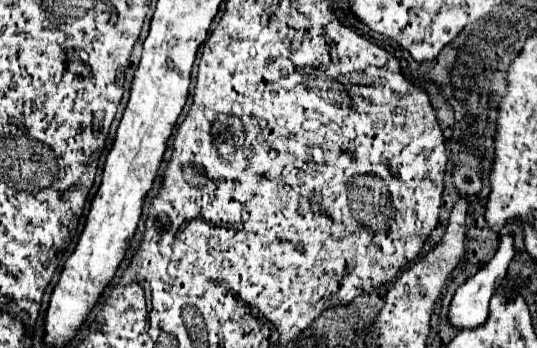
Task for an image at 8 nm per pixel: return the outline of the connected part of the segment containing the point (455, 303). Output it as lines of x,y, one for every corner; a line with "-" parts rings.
504,235
496,255
492,257
492,261
484,269
480,269
474,277
470,277
462,287
456,289
456,293
454,293
454,297
450,301
450,311
448,311
448,323
452,327
456,327
456,329
470,329
472,327
474,329
474,327
478,327
478,325
482,325
486,321
490,297
494,295
496,287
504,279
512,257
514,257
514,239
512,239
512,235

